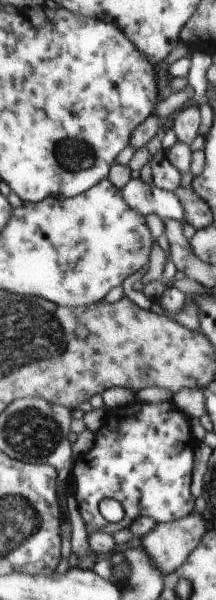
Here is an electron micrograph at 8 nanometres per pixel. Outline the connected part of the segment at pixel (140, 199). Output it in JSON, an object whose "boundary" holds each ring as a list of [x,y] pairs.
{"boundary":[[[135,178],[129,179],[121,192],[123,200],[141,216],[155,214],[161,220],[183,221],[183,208],[174,191],[157,188],[155,184],[143,184]]]}

